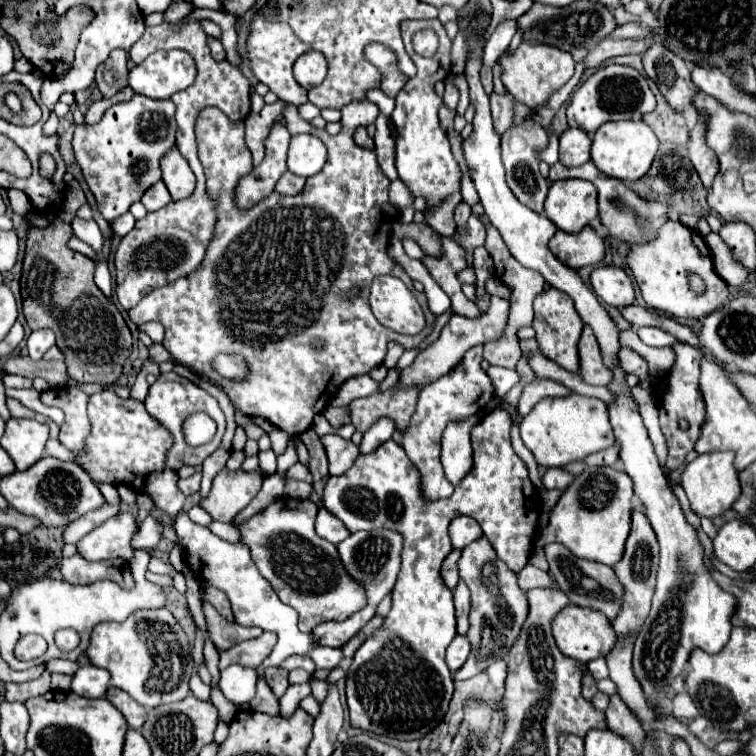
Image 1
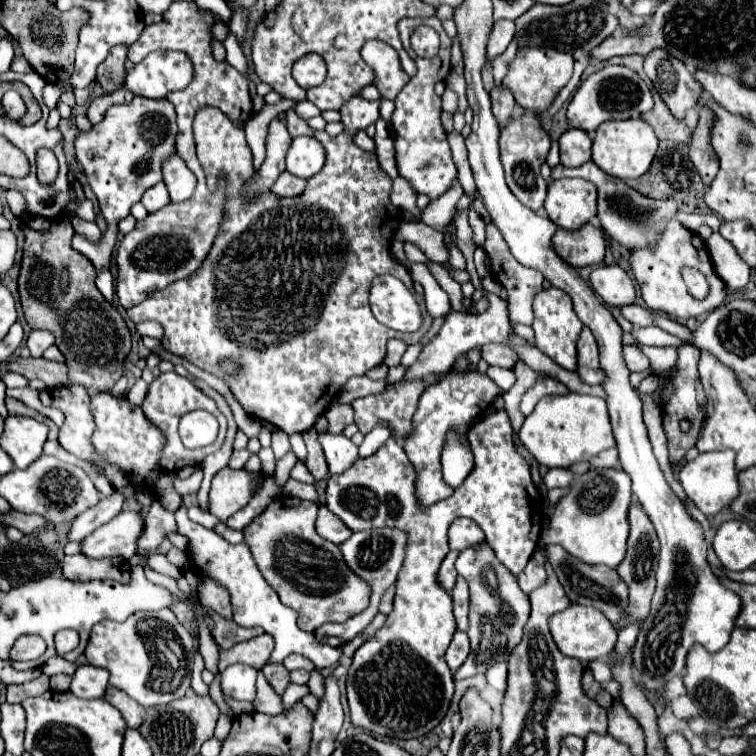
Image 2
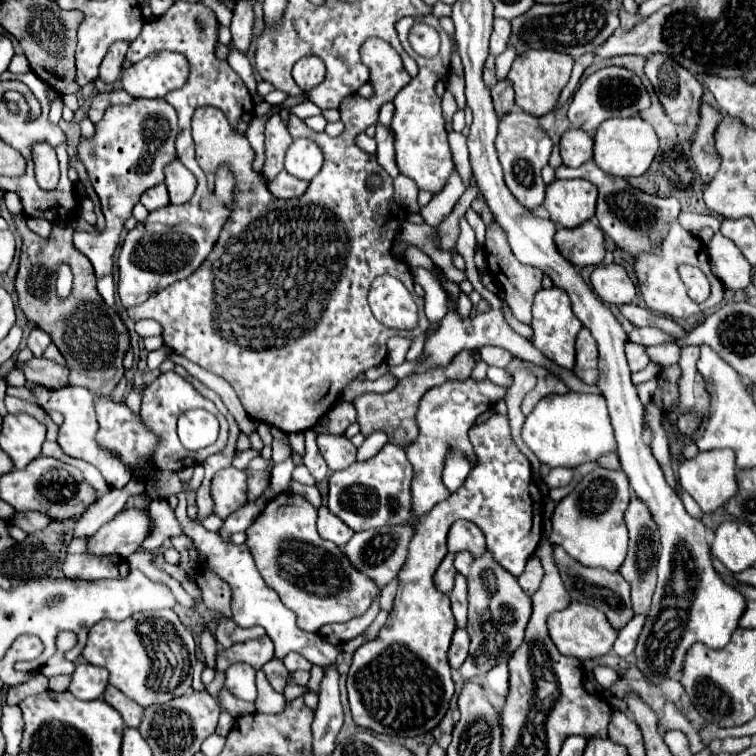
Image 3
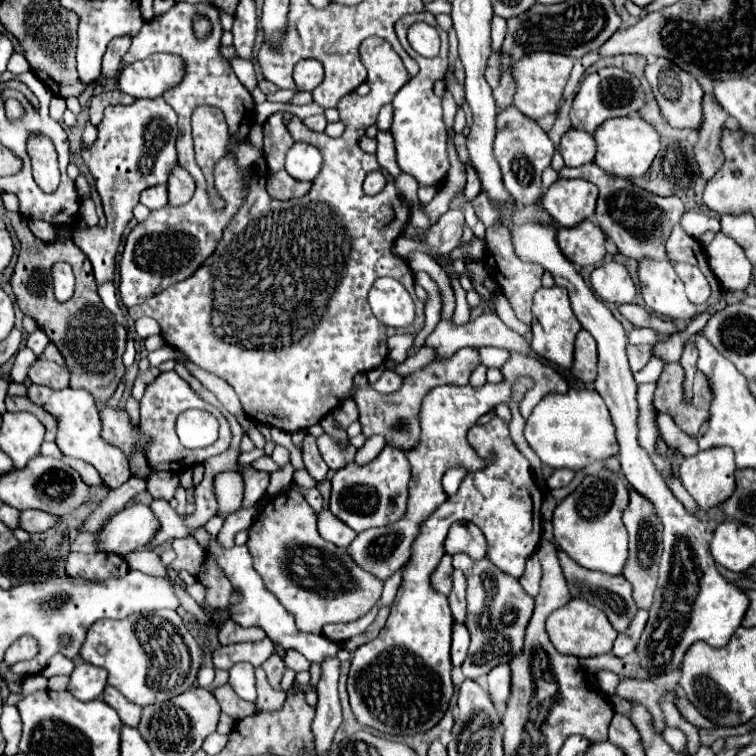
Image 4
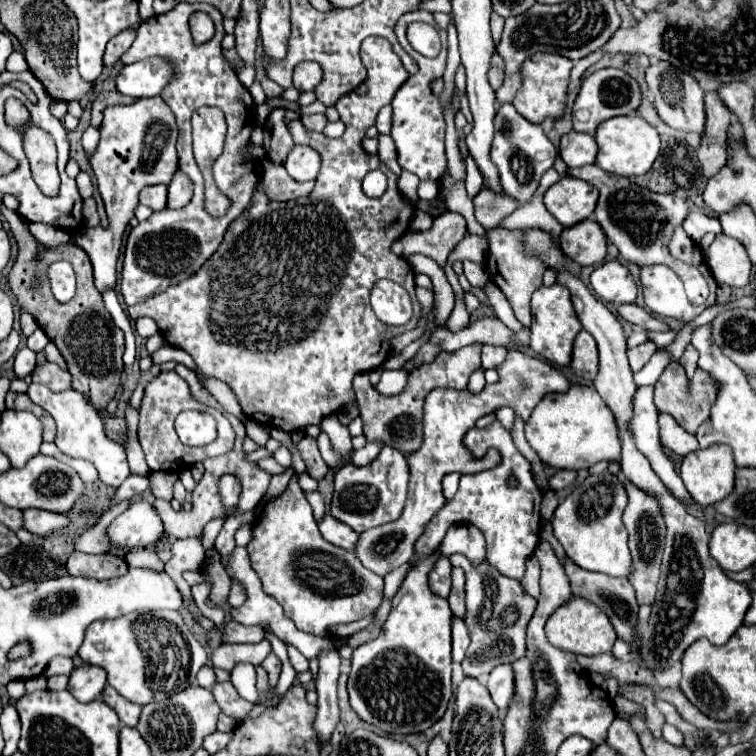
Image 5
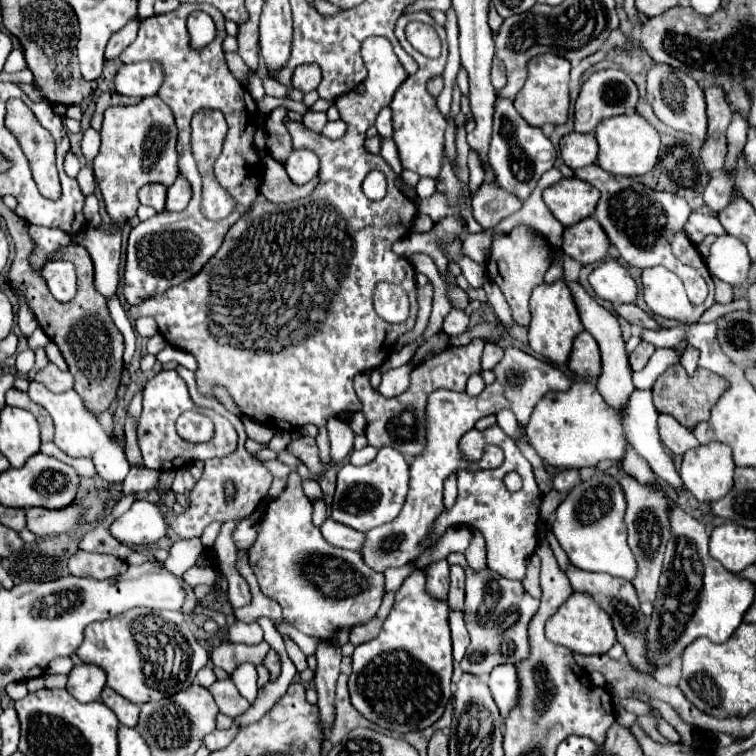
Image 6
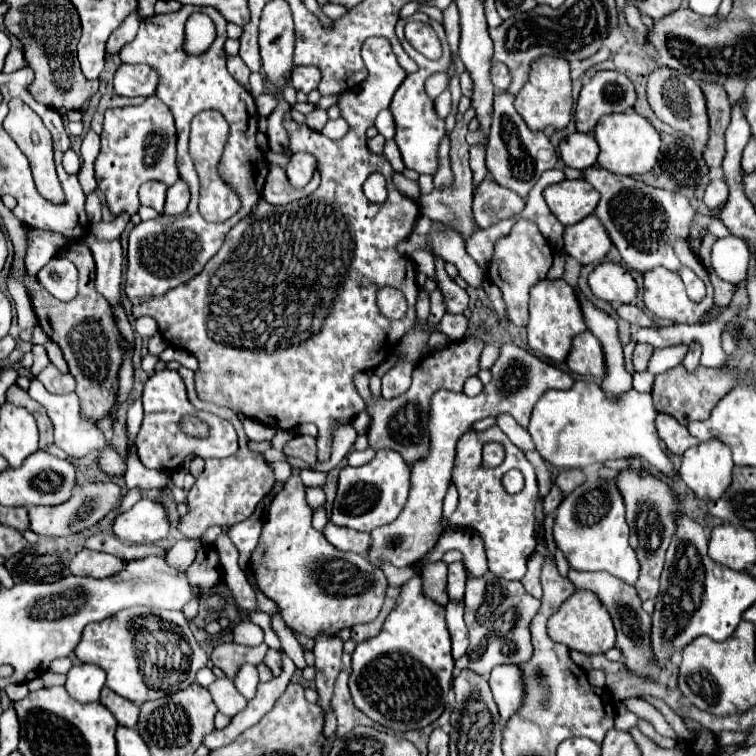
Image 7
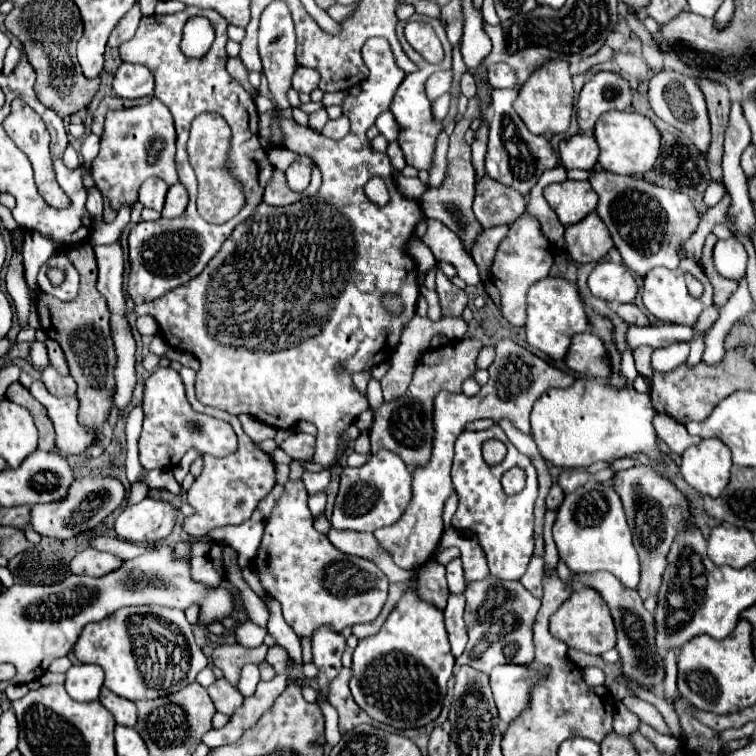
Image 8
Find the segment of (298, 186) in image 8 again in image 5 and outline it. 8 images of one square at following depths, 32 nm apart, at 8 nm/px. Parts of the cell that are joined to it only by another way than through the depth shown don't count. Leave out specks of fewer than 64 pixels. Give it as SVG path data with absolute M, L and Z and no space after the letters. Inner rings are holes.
M294 146L284 162L284 168L296 182L308 182L314 180L320 170L320 156L308 146Z

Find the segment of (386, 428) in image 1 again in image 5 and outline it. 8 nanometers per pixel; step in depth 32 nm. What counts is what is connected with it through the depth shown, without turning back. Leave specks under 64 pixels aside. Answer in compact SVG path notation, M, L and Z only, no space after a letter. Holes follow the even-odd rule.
M366 444L362 450L356 450L352 454L352 464L356 464L356 466L370 464L374 460L374 456L378 456L380 448L382 448L382 444Z

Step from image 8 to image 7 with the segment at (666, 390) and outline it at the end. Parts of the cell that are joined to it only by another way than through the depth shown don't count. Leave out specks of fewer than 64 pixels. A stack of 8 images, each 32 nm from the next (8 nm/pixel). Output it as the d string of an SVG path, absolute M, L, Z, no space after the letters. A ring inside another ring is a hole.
M638 344L634 348L634 368L636 368L636 372L646 372L650 356L652 356L652 350L654 348L650 344ZM680 364L664 374L658 374L654 380L654 386L652 386L654 408L658 412L674 416L684 426L688 422L694 422L694 420L706 420L710 416L712 408L718 404L718 400L721 400L728 393L728 382L716 382L716 374L710 374L708 370L710 368L700 366L694 372L688 372Z

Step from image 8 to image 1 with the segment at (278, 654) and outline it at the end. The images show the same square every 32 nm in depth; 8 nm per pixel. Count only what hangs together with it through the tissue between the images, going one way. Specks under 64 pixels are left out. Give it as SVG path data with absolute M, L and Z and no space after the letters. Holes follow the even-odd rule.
M280 666L266 668L264 678L266 678L268 686L272 688L272 692L274 692L278 698L286 692L286 688L288 688L288 672L286 672L284 668L280 668Z

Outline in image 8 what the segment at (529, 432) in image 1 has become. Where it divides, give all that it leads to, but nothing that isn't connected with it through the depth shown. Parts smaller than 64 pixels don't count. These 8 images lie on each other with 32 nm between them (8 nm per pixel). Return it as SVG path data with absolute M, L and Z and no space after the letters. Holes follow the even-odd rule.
M578 378L570 388L550 388L536 400L532 408L532 438L542 458L560 468L588 468L588 464L614 462L638 452L644 452L654 462L662 462L656 444L656 432L652 428L654 414L656 410L652 408L648 394L640 394L632 388L612 388L596 378Z

